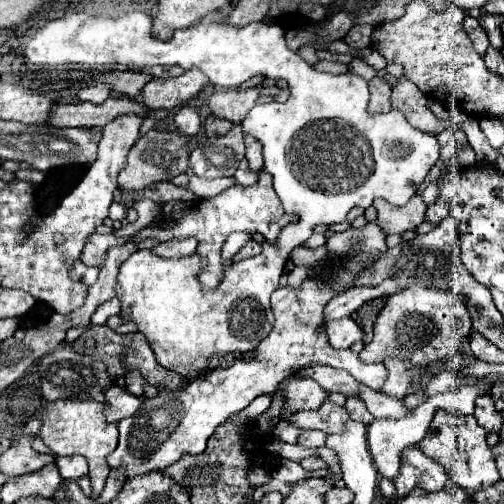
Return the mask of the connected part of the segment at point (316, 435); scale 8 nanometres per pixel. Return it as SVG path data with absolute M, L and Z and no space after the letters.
M303 430L297 438L297 444L305 446L305 448L317 448L317 446L323 446L325 444L325 432L321 430Z

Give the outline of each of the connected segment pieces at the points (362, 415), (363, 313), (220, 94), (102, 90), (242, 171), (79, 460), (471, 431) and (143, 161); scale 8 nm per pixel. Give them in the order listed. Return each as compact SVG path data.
M355 396L347 398L347 402L345 402L345 410L347 410L347 414L349 414L351 420L363 422L363 424L371 424L371 422L373 422L371 412L365 408L365 402L363 402L361 398L355 398Z
M375 298L375 300L369 300L363 304L363 308L359 308L359 312L353 312L351 318L359 324L359 328L363 330L363 336L365 340L371 336L371 328L373 328L373 322L377 318L377 314L383 310L387 298Z
M221 88L215 90L209 98L209 110L211 114L231 120L233 124L241 124L245 114L255 106L259 98L257 88L241 90L241 88Z
M95 84L95 86L89 86L89 88L83 88L77 92L77 98L81 102L93 102L93 104L101 104L109 98L111 94L111 88L107 84Z
M243 162L243 164L239 166L239 172L235 172L235 178L237 178L237 184L239 184L239 186L251 186L251 184L257 182L259 174L253 172L253 170Z
M79 454L67 456L67 458L57 458L57 466L65 480L79 480L79 478L87 476L87 462Z
M437 410L427 436L419 442L419 450L437 464L441 464L447 476L453 478L463 490L473 494L493 486L501 478L485 436L487 432L479 426L475 416L457 416L447 410Z
M149 130L131 148L127 168L119 174L119 188L139 190L153 182L165 182L165 180L171 180L171 178L187 172L187 168L189 168L189 148L187 146L189 146L189 140L179 132Z

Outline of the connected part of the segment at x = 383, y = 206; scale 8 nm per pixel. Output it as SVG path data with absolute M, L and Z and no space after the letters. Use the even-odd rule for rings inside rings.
M415 194L405 206L391 206L385 200L373 202L377 210L377 224L385 234L403 234L407 230L415 230L425 220L425 202L419 194Z

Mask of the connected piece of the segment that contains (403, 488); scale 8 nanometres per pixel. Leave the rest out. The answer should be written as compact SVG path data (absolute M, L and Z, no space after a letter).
M403 464L399 476L397 476L393 482L395 482L395 486L397 486L397 494L399 494L399 496L405 496L405 494L409 494L409 492L417 486L417 482L419 482L419 472L415 472L415 468L411 468L409 464Z

